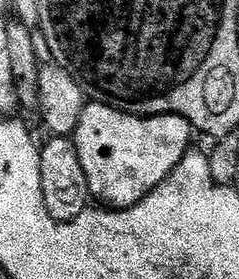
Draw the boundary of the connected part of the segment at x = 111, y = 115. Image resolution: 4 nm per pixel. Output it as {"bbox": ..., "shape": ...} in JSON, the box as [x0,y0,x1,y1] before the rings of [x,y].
{"bbox":[74,103,194,210],"shape":[[[88,103],[82,111],[82,119],[74,134],[78,159],[82,159],[82,171],[86,171],[86,183],[89,194],[97,202],[113,210],[128,209],[136,205],[154,187],[158,187],[178,167],[178,163],[190,151],[188,145],[194,138],[192,124],[178,114],[164,113],[160,116],[137,116],[135,113],[124,113],[107,103]]]}

